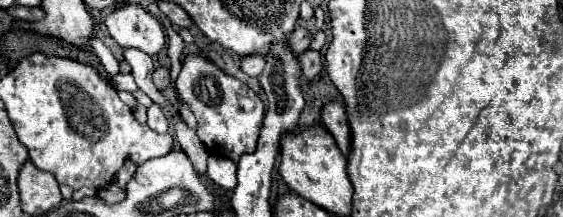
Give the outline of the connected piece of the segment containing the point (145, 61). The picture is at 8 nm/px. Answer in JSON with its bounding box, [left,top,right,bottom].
[123,47,169,107]

